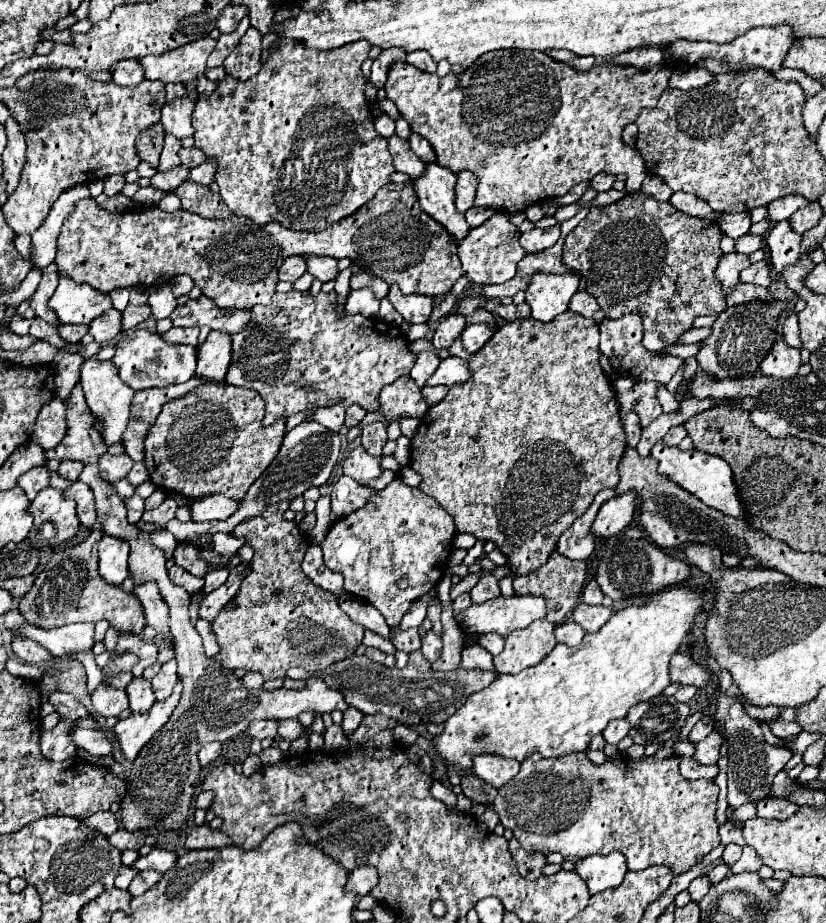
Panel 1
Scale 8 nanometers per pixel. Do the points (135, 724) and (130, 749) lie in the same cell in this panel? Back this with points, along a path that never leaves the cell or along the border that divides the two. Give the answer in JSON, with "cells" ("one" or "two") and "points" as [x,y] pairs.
{"cells":"one","points":[[130,746]]}

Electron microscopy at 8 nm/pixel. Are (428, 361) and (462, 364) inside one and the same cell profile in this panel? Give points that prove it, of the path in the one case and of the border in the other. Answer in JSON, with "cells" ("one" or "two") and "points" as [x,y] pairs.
{"cells":"two","points":[[425,386],[425,382],[427,382],[428,377],[431,377],[432,373],[436,372],[436,369],[438,368],[438,365],[441,361]]}

